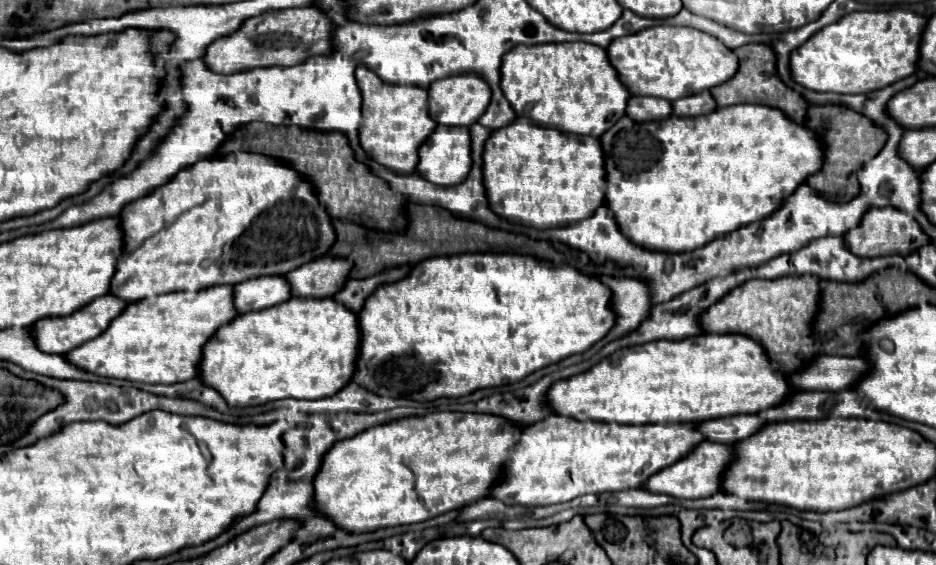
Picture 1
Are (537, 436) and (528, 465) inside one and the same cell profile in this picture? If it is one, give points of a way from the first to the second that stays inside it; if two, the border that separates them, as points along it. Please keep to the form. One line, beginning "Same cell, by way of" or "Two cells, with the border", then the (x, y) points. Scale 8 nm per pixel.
Same cell, by way of (544, 447), (529, 468)

